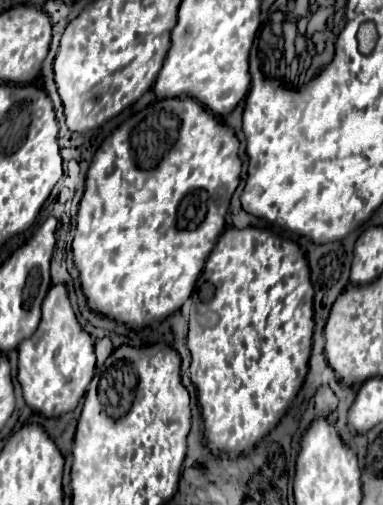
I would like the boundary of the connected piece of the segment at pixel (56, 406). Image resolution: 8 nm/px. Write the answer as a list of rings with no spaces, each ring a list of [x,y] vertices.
[[[54,285],[42,303],[38,331],[18,347],[18,381],[28,407],[44,417],[60,417],[76,409],[96,371],[94,339],[80,327],[64,285]]]

